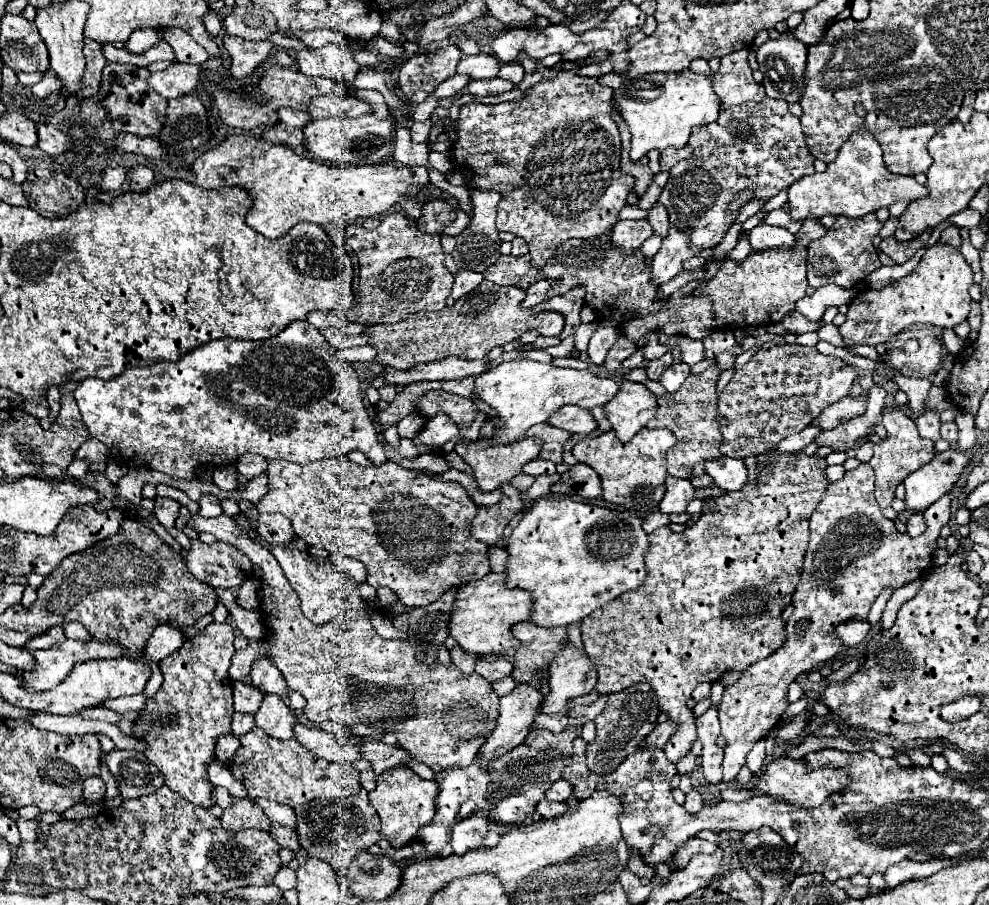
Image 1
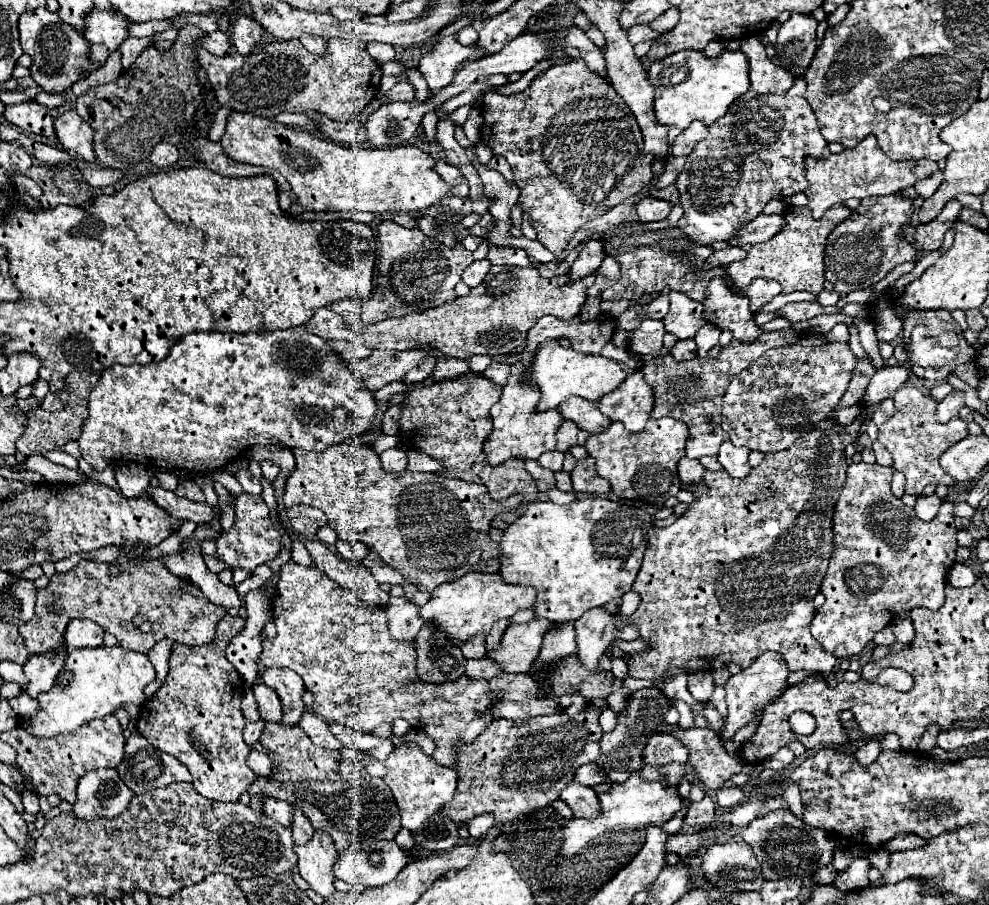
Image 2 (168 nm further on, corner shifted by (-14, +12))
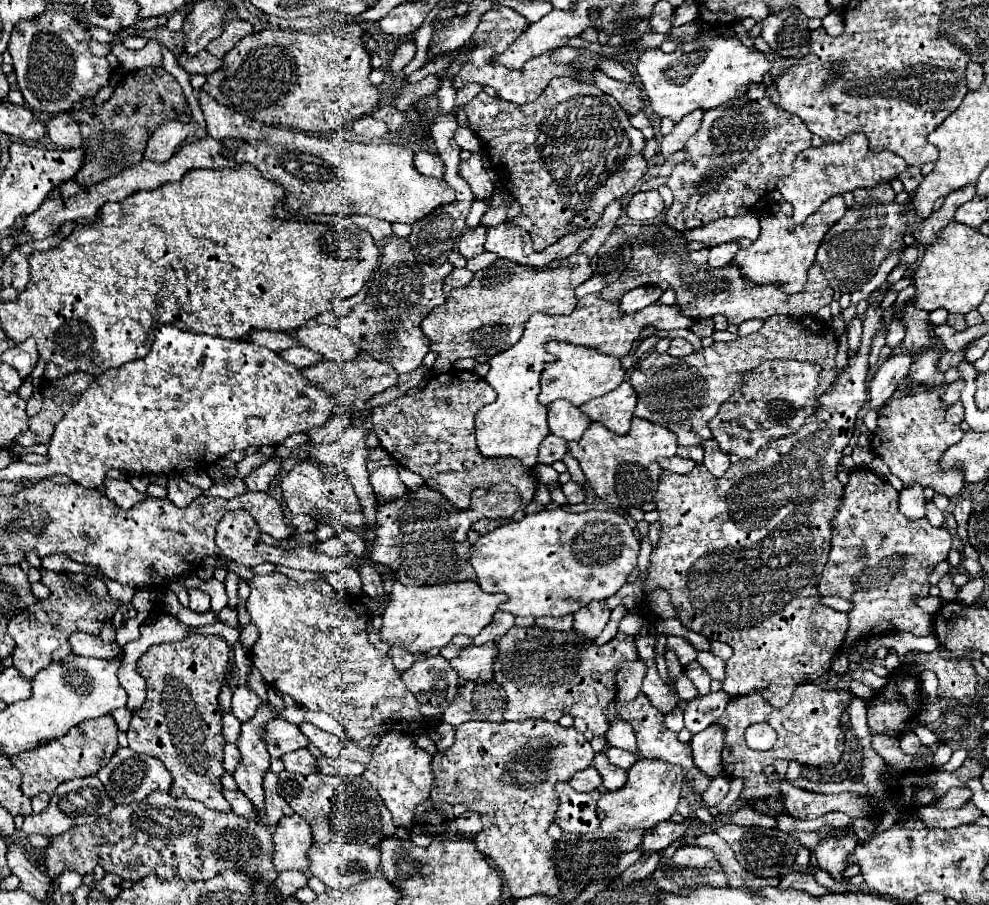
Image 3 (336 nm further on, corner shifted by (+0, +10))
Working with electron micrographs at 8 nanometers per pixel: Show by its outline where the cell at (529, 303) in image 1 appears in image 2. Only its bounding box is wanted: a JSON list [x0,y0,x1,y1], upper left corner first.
[568,234,604,280]

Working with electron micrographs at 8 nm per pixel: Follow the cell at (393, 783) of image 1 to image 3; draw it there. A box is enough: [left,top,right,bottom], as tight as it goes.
[362,730,434,828]

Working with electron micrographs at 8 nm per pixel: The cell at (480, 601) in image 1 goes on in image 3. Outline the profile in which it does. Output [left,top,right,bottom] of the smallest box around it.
[380,582,504,654]

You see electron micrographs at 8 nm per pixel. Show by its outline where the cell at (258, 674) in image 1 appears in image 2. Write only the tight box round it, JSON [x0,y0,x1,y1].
[262,668,304,724]

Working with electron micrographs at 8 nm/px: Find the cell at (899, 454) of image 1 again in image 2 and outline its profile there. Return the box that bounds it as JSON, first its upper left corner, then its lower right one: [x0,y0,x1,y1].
[878,386,968,496]

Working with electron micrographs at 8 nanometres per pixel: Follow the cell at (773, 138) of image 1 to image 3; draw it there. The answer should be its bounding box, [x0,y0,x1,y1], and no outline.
[666,96,812,230]

